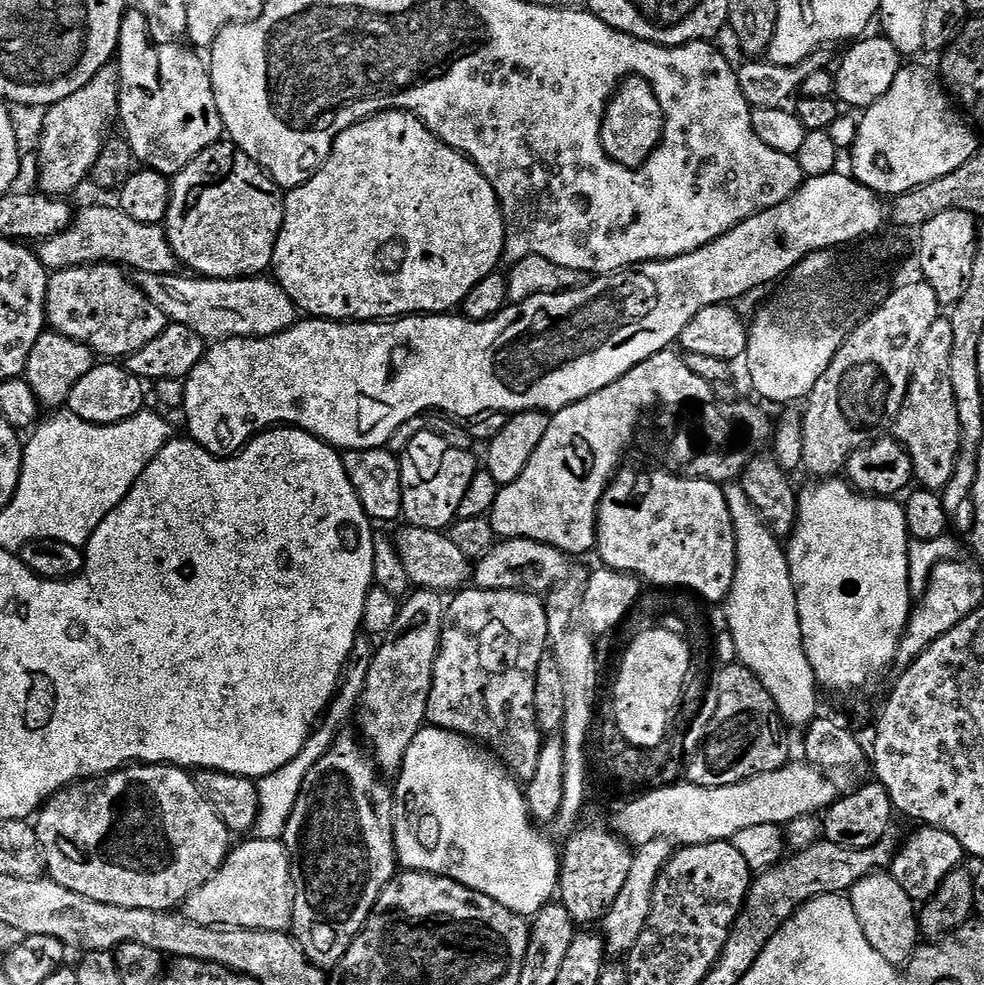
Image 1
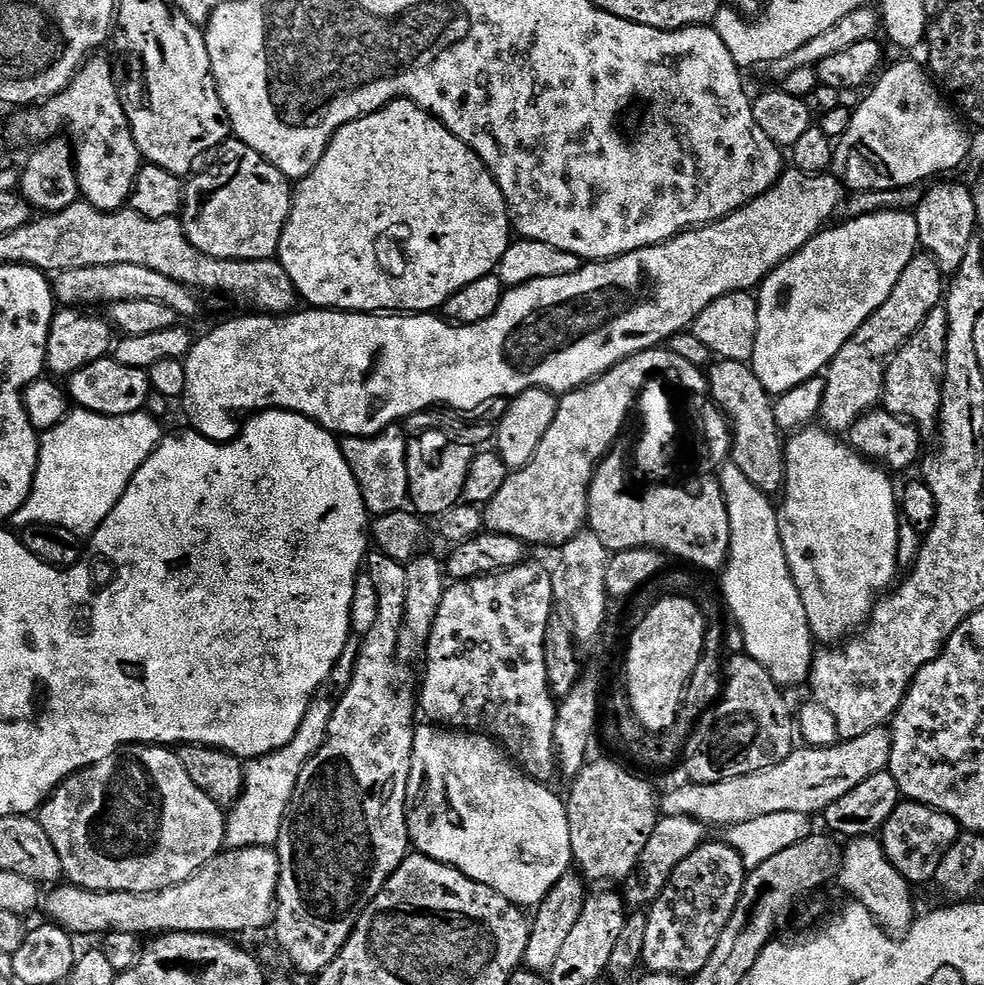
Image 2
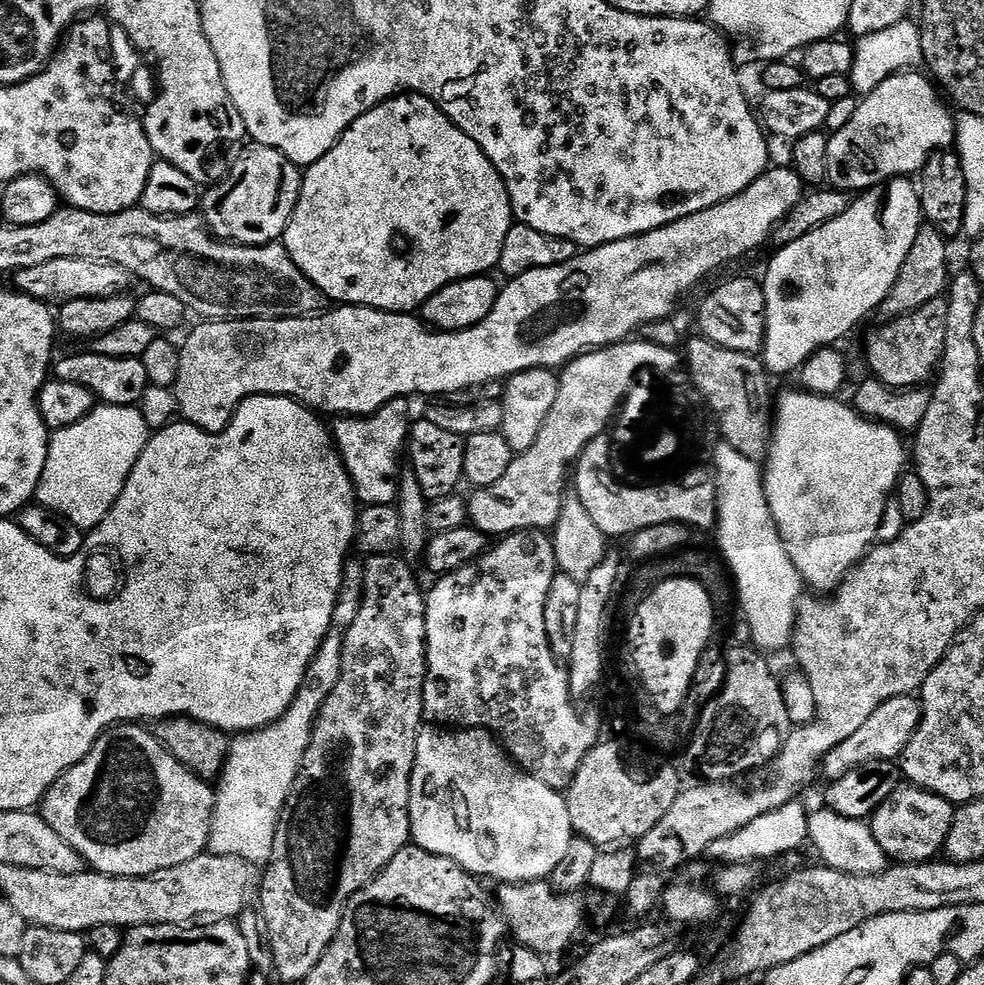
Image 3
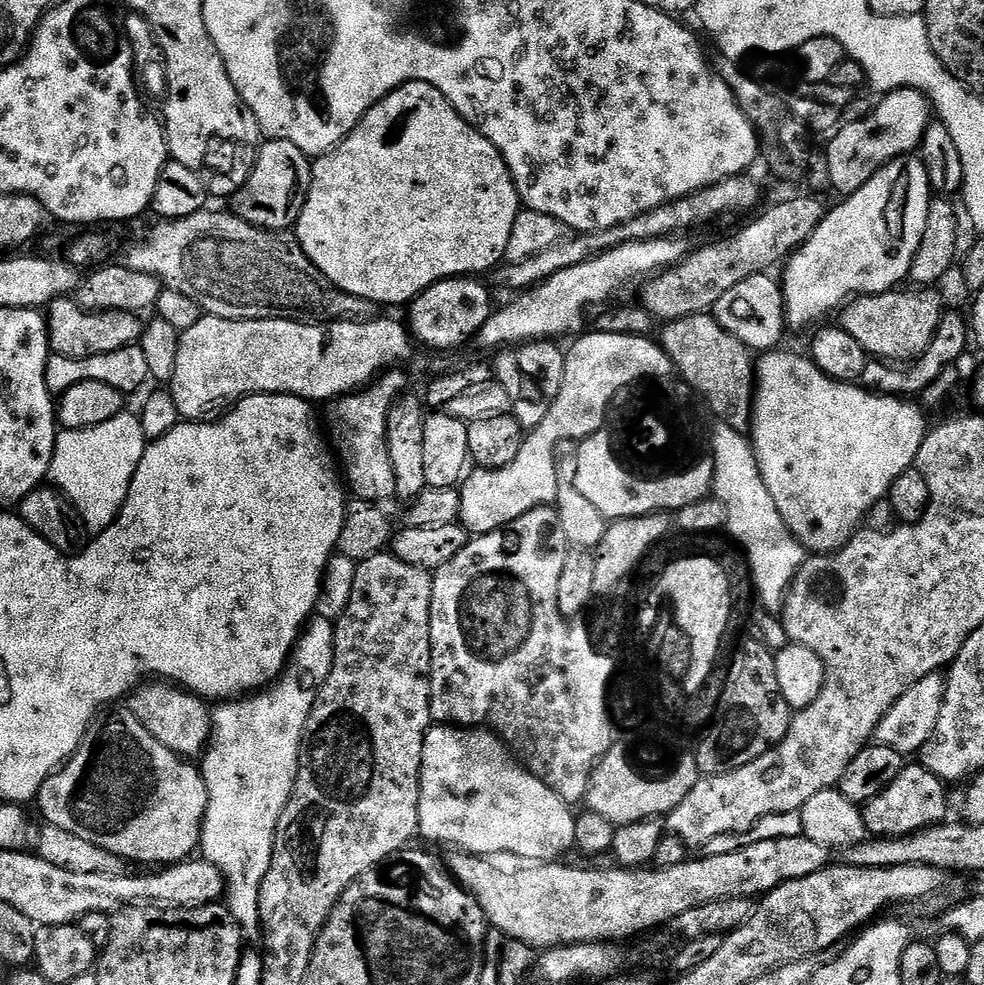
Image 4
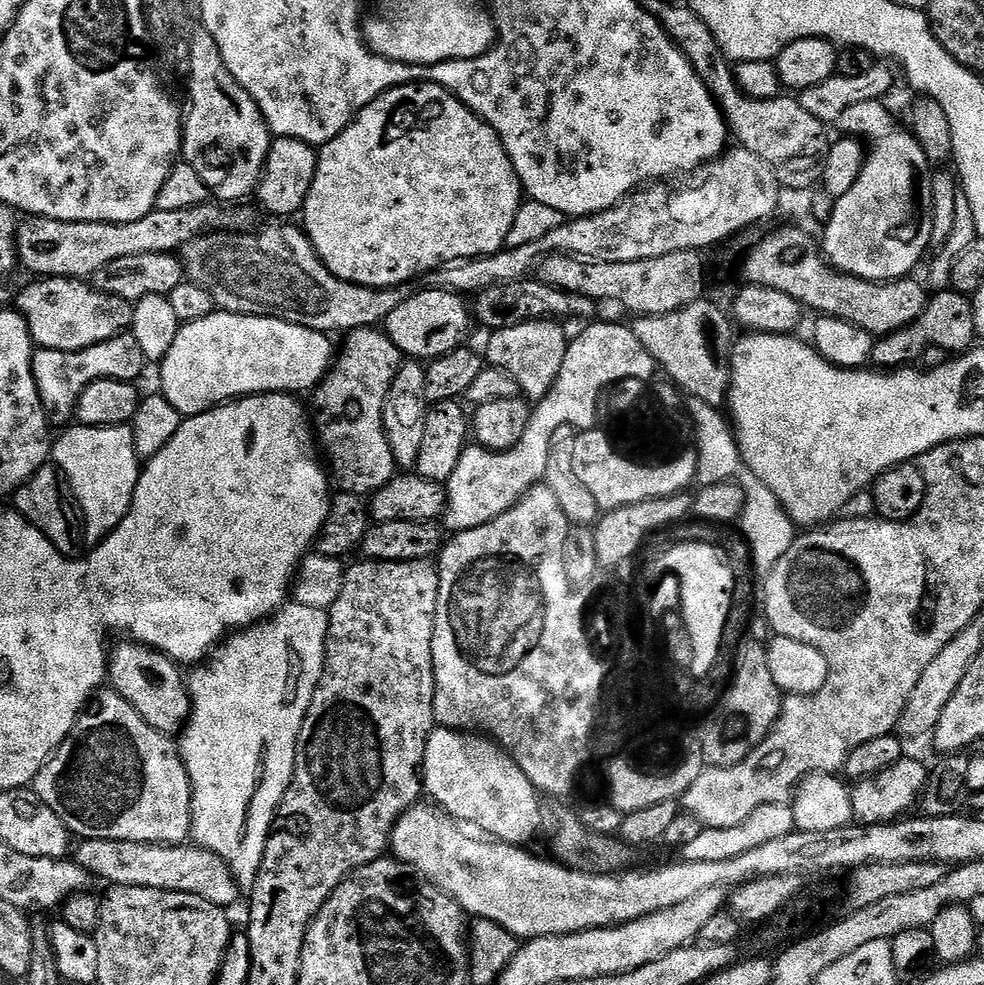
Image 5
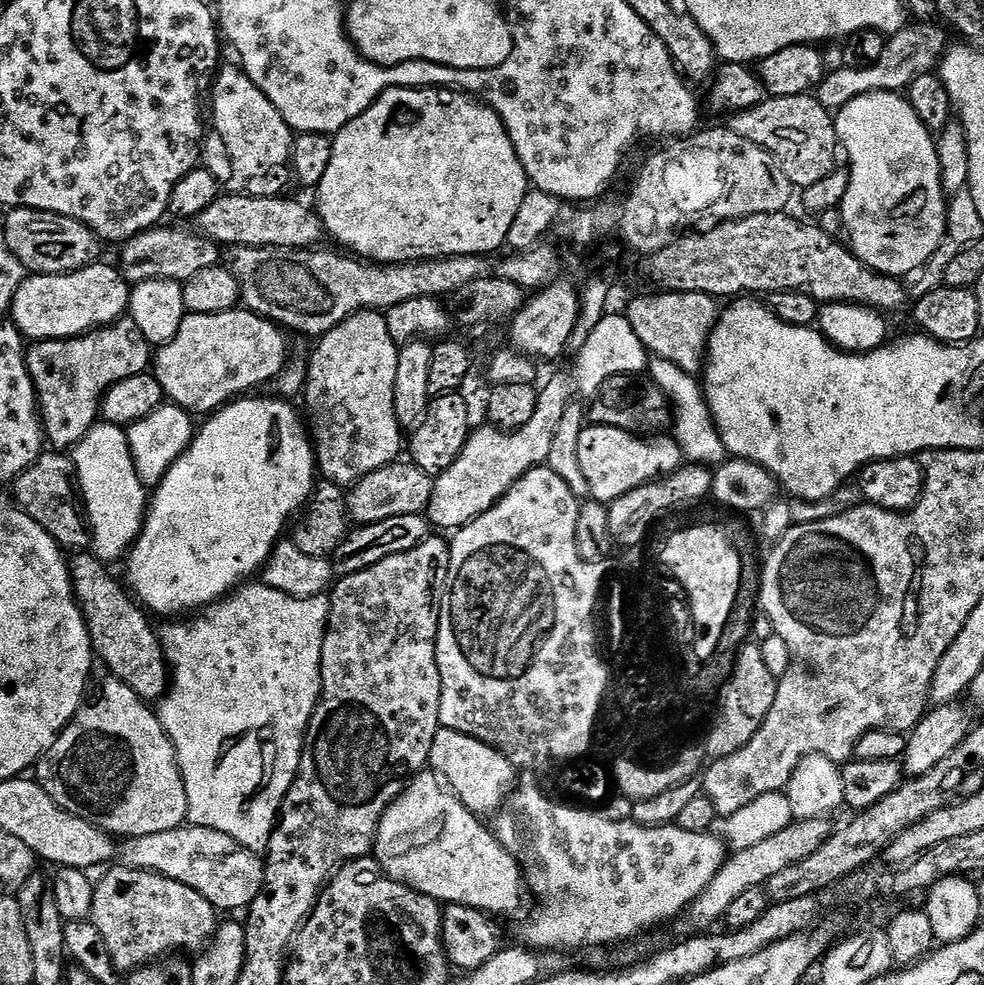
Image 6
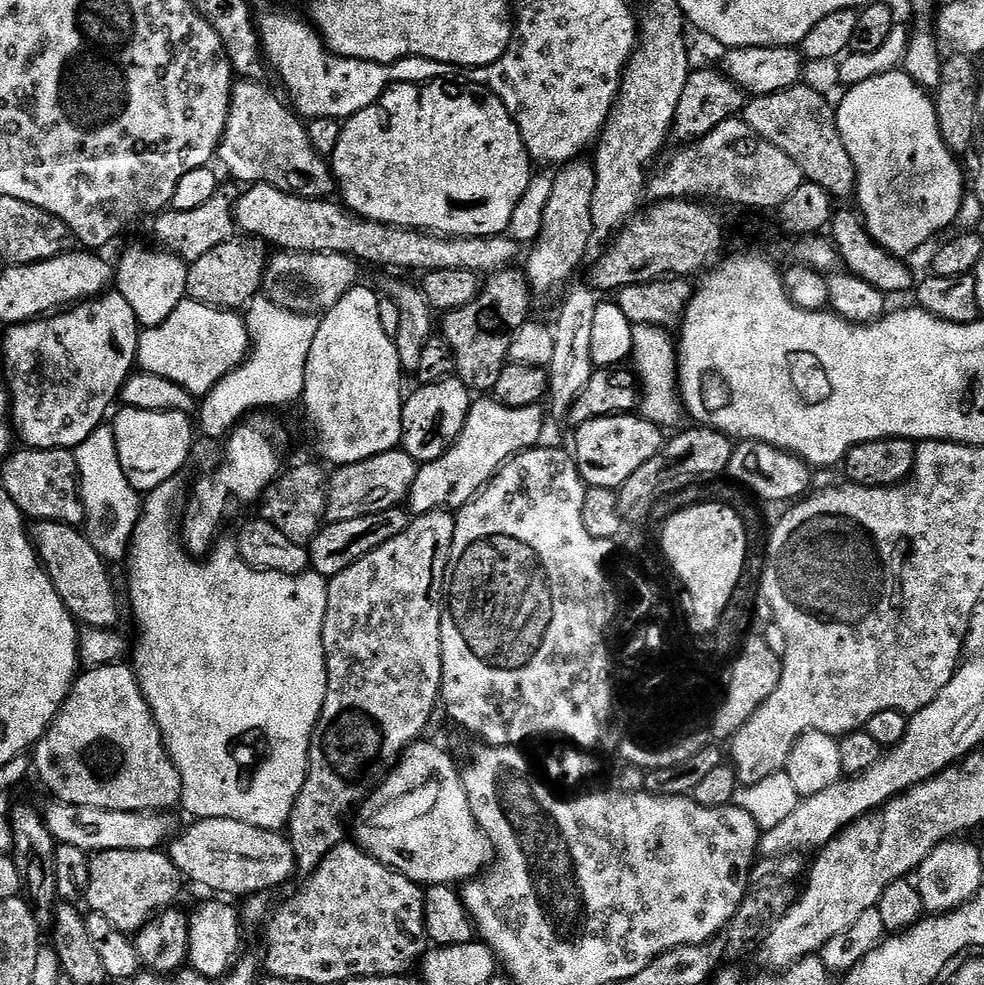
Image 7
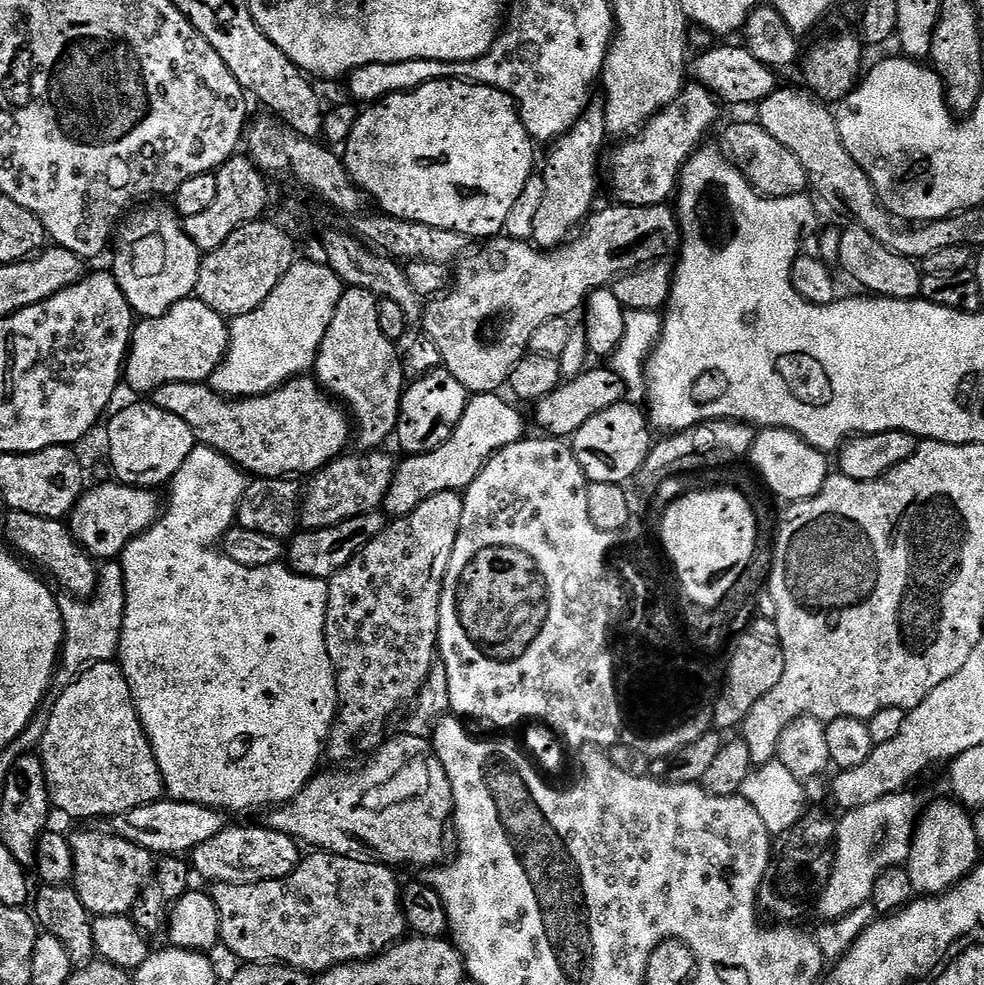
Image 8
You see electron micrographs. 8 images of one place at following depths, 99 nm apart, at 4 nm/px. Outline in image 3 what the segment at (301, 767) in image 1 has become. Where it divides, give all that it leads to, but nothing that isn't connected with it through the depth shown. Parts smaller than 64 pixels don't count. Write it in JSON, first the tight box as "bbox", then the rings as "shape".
{"bbox":[207,630,343,866],"shape":[[[336,630],[329,632],[315,659],[310,662],[306,678],[290,710],[286,710],[278,722],[256,732],[237,735],[231,741],[228,762],[214,788],[216,809],[212,815],[212,833],[207,846],[211,855],[242,858],[253,866],[267,865],[272,859],[280,813],[288,803],[288,795],[292,793],[300,773],[302,758],[310,746],[316,715],[340,681],[343,649],[343,635]]]}

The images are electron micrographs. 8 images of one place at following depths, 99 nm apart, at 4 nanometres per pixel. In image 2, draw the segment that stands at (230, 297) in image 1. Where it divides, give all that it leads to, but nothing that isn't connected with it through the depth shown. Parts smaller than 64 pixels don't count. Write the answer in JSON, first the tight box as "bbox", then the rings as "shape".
{"bbox":[54,262,200,317],"shape":[[[130,262],[121,264],[107,264],[106,266],[86,266],[85,268],[75,268],[59,273],[54,280],[54,295],[61,305],[64,306],[88,306],[95,300],[105,300],[105,305],[117,304],[120,300],[149,300],[158,302],[170,310],[174,310],[177,317],[192,316],[199,310],[200,304],[196,301],[197,293],[188,288],[182,282],[174,282],[166,274],[158,274],[158,270],[146,270],[146,266],[130,266]]]}

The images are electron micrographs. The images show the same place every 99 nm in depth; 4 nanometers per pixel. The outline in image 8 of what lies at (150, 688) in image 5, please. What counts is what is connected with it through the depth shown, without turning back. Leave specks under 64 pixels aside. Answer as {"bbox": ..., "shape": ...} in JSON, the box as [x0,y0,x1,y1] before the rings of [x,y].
{"bbox":[4,511,97,598],"shape":[[[9,511],[7,515],[4,528],[12,539],[11,547],[17,553],[25,552],[36,563],[41,564],[65,588],[63,589],[65,593],[81,598],[92,595],[97,584],[97,561],[89,556],[88,551],[76,541],[71,527],[64,520],[42,518],[38,514],[14,511]]]}

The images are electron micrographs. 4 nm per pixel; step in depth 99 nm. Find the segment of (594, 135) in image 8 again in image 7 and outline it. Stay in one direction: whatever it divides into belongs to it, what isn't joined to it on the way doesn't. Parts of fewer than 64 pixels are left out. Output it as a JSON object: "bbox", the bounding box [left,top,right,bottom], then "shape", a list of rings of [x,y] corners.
{"bbox":[526,158,596,293],"shape":[[[577,158],[561,167],[552,181],[550,203],[542,218],[540,237],[531,245],[526,275],[533,293],[556,292],[588,256],[592,237],[591,206],[594,202],[596,170],[587,159]]]}

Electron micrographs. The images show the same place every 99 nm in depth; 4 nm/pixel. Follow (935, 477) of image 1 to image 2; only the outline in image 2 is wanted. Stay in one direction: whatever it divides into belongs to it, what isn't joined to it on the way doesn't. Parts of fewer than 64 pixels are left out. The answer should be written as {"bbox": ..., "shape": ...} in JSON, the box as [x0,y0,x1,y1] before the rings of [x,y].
{"bbox":[882,307,948,430],"shape":[[[944,307],[930,310],[926,322],[922,322],[922,326],[912,335],[911,340],[903,344],[888,361],[882,406],[890,414],[912,421],[921,430],[935,429],[938,424],[944,390],[947,333],[948,319]]]}

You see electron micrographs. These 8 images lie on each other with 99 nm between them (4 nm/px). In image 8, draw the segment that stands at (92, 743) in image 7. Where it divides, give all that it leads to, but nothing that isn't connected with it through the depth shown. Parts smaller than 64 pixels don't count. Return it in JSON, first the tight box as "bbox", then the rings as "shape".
{"bbox":[38,663,165,818],"shape":[[[90,663],[80,672],[68,689],[58,698],[49,715],[49,725],[46,726],[45,736],[38,745],[38,755],[44,762],[44,773],[48,783],[48,796],[57,809],[61,808],[68,816],[105,816],[111,818],[122,814],[126,810],[134,810],[138,806],[153,804],[155,800],[165,795],[164,779],[158,770],[158,762],[154,758],[154,750],[150,746],[148,736],[140,721],[140,715],[136,713],[136,704],[132,701],[132,691],[128,685],[128,679],[124,676],[124,669],[119,663]]]}

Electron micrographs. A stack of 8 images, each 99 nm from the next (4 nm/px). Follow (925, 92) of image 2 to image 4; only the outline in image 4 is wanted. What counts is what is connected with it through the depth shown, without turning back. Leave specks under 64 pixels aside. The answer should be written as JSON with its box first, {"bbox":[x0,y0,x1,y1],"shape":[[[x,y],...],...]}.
{"bbox":[826,88,930,194],"shape":[[[899,88],[897,92],[887,93],[881,100],[884,101],[877,103],[867,116],[860,120],[847,121],[831,137],[833,140],[826,149],[830,182],[832,188],[840,191],[840,194],[856,192],[866,186],[866,182],[870,182],[870,178],[874,178],[874,174],[882,166],[900,156],[915,153],[928,129],[930,105],[928,99],[918,90]]]}

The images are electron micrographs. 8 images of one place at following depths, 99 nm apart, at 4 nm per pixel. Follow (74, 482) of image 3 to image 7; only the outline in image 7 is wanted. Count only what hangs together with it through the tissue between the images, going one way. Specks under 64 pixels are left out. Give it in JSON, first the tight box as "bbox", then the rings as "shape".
{"bbox":[74,427,142,562],"shape":[[[111,427],[95,428],[90,438],[76,447],[74,455],[80,475],[80,499],[84,502],[87,538],[105,562],[123,561],[130,551],[132,535],[140,517],[142,496],[130,486],[122,462],[118,462],[118,446]]]}

